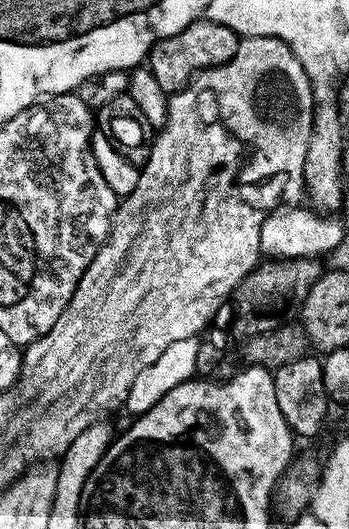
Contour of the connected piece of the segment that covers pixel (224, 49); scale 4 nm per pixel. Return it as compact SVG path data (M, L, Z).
M201 18L186 26L178 34L167 36L165 40L158 40L148 51L146 67L152 71L155 81L158 82L158 86L162 86L164 92L175 94L188 87L192 77L197 76L198 73L230 62L230 58L238 54L241 39L241 36L230 26Z

